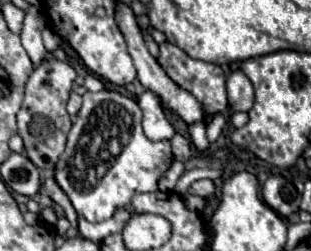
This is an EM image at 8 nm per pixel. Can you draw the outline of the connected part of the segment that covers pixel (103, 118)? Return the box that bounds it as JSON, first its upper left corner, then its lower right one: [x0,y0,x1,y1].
[55,90,171,222]

